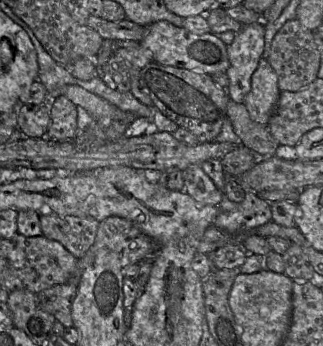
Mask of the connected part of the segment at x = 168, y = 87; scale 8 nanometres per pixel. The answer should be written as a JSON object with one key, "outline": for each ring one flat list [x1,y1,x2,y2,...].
{"outline":[[152,61,139,70,139,84,151,101,152,107,195,135,199,143,215,142,227,119,227,91,219,87,204,72,188,70]]}

